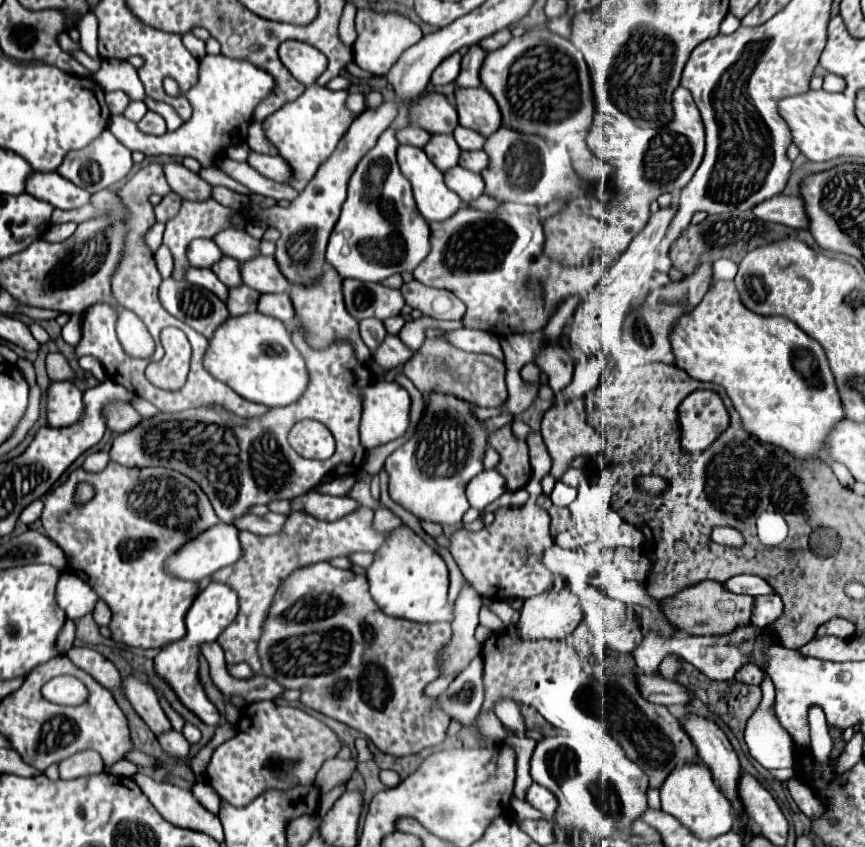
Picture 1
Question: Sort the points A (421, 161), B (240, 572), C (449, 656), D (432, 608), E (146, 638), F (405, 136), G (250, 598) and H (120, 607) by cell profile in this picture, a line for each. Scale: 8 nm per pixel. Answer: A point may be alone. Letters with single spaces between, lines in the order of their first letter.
A
B G
C
D
E H
F

